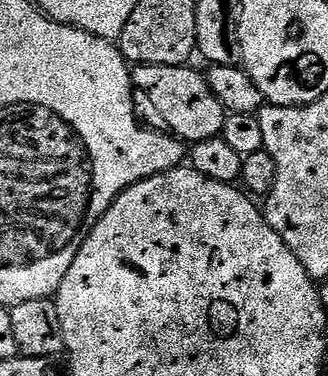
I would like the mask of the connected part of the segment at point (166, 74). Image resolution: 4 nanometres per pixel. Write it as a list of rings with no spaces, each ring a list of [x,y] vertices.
[[[138,65],[132,69],[133,86],[144,92],[157,115],[169,125],[167,128],[185,143],[221,136],[226,116],[222,103],[218,103],[210,91],[207,76],[192,68],[188,65]]]

